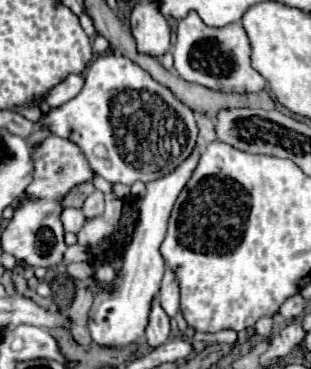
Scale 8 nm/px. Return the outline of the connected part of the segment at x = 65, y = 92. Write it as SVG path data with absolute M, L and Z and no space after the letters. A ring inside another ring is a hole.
M69 75L69 79L65 79L63 83L59 83L57 87L53 87L53 91L47 97L47 105L51 109L61 107L63 103L67 103L69 99L73 99L85 85L85 79L79 75Z

